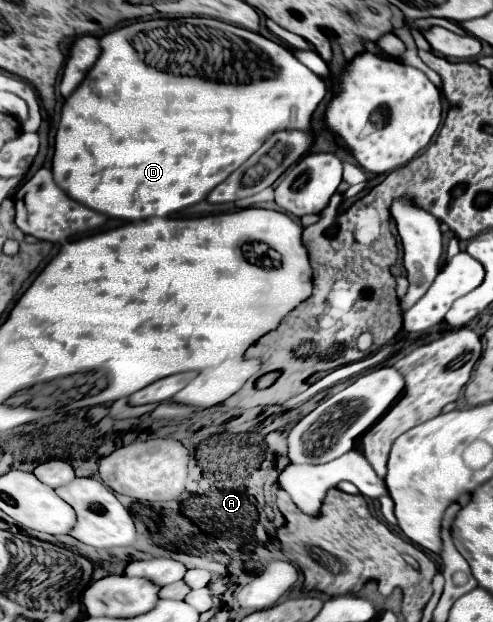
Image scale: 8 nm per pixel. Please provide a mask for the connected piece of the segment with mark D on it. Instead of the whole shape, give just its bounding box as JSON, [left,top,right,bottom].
[52,18,328,220]

